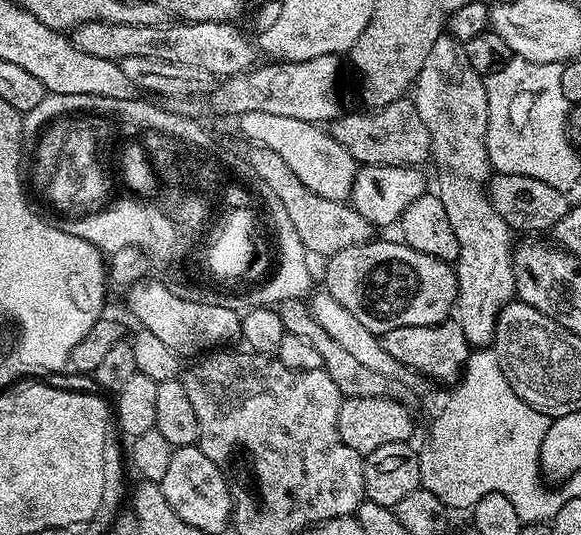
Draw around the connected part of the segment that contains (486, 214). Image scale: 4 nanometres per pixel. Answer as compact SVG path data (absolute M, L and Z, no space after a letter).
M442 34L431 46L431 54L427 54L427 62L423 62L423 70L419 70L415 87L411 92L413 104L419 110L419 118L423 118L423 126L431 134L433 151L432 163L437 163L437 188L443 210L447 210L447 218L455 229L455 238L459 238L459 258L455 261L457 274L457 302L455 319L463 326L463 334L474 349L481 350L492 345L497 333L497 319L505 305L516 297L515 270L513 269L513 249L515 236L499 218L495 206L491 206L487 195L487 185L491 175L489 155L485 149L485 131L489 125L487 114L487 90L485 82L476 70L467 62L467 54L462 41L454 36Z

